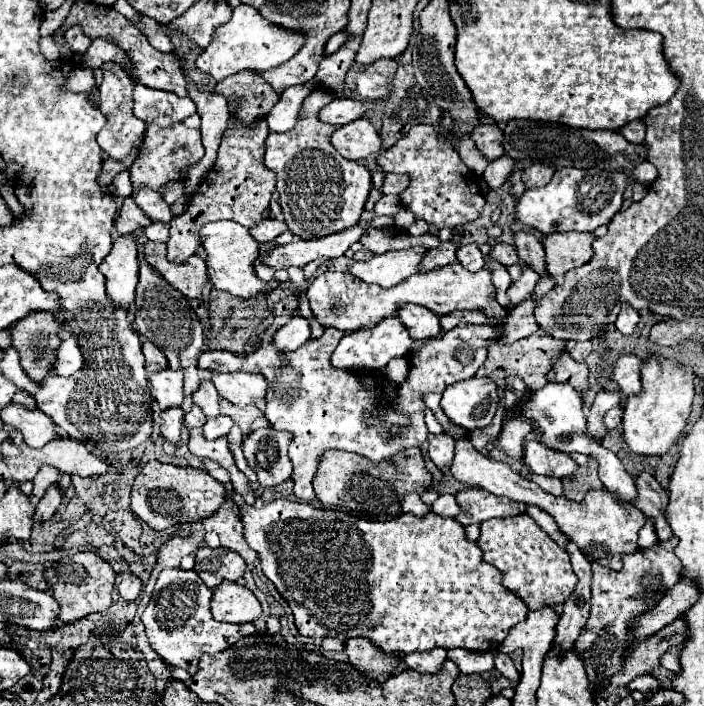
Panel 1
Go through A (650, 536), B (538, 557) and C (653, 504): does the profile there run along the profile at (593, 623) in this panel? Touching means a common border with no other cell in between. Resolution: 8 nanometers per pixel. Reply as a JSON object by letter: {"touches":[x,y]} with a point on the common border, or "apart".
{"A":{"touches":[648,546]},"B":"apart","C":{"touches":[665,540]}}

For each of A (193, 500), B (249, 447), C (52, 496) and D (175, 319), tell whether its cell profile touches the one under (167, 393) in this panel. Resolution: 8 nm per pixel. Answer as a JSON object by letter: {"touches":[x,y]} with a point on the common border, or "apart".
{"A":"apart","B":"apart","C":"apart","D":{"touches":[182,378]}}

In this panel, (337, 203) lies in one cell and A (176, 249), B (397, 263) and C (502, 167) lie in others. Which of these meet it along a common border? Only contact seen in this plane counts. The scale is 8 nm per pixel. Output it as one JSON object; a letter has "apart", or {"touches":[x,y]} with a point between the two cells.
{"A":{"touches":[264,164]},"B":"apart","C":"apart"}

